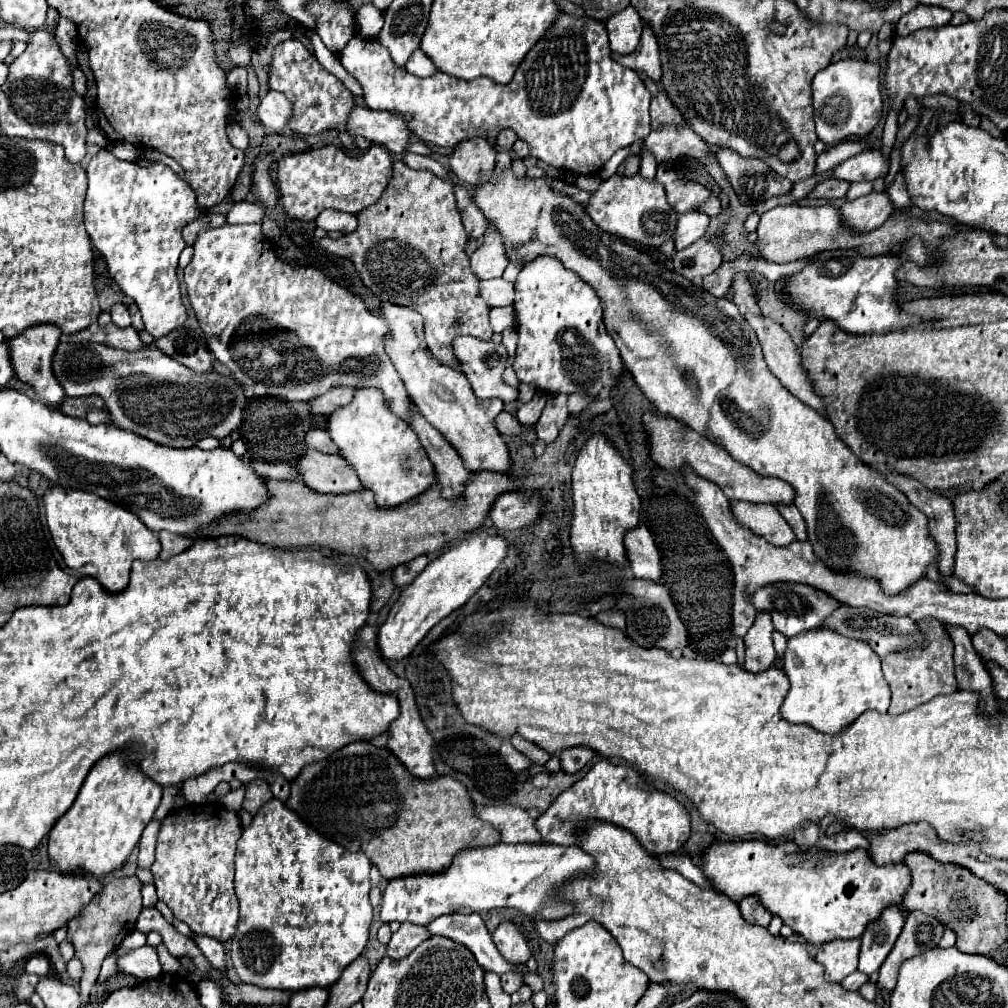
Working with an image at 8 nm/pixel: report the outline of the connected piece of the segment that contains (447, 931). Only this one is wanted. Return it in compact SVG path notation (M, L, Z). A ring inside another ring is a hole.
M478 913L442 915L442 917L436 917L434 921L430 921L430 925L426 925L426 929L432 935L442 935L442 937L448 937L452 941L458 941L458 943L466 945L486 971L494 971L494 973L502 975L510 969L520 969L520 971L524 971L524 983L530 985L532 991L542 989L540 975L530 973L526 965L510 965L498 953L498 949L494 947L492 935L488 933L486 925L484 925L484 921Z

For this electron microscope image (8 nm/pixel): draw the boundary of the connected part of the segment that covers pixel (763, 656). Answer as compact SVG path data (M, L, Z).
M756 613L754 625L744 637L744 645L746 645L744 667L750 673L760 673L776 661L776 651L772 645L772 631L774 627L772 627L770 613Z

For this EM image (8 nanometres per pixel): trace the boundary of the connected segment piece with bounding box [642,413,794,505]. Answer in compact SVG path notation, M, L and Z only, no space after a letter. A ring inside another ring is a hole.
M646 413L642 419L644 419L644 425L646 425L648 435L650 435L652 459L660 467L680 469L682 465L690 465L700 477L706 477L708 481L714 481L722 489L722 493L726 493L726 497L730 501L738 499L738 501L748 501L748 503L792 505L794 489L790 487L790 483L786 483L782 479L776 479L776 477L760 477L750 467L732 459L722 447L710 443L706 437L702 437L700 433L694 433L690 427L686 427L684 423L680 423L672 417Z

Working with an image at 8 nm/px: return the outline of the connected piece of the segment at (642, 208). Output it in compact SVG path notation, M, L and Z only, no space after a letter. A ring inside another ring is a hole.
M614 175L606 179L596 193L592 193L586 205L588 205L588 215L602 231L618 235L642 247L656 249L664 241L668 241L676 231L678 213L668 205L664 187L656 179L646 181L640 175L632 177Z

